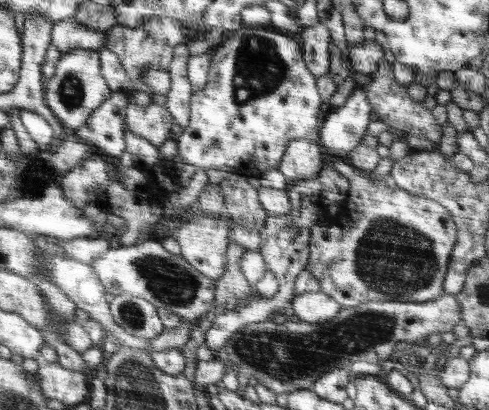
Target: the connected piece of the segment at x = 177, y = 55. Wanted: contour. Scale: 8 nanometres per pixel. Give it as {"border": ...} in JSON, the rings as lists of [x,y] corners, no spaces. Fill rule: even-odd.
{"border":[[[180,43],[174,47],[172,60],[167,68],[171,78],[171,86],[165,94],[167,100],[165,106],[172,115],[173,122],[184,129],[190,123],[190,99],[193,94],[187,77],[189,58],[190,54],[185,43]]]}

